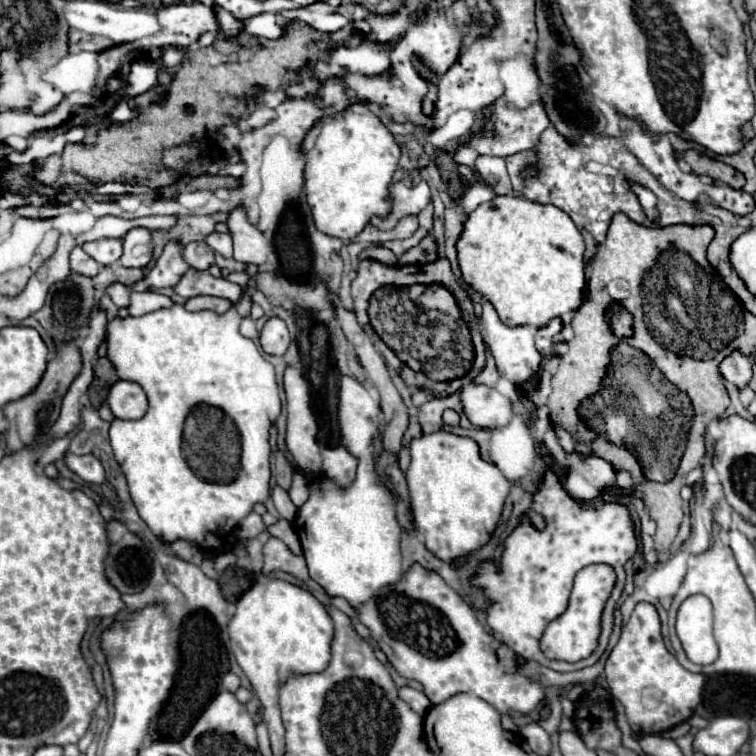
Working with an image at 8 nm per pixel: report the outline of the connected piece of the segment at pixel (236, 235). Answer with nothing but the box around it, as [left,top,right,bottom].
[226,207,271,265]

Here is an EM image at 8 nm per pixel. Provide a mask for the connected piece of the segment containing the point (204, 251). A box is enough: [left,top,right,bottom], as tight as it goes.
[184,241,214,271]

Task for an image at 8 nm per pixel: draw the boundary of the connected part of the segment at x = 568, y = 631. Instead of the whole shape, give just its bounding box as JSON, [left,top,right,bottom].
[540,565,616,661]

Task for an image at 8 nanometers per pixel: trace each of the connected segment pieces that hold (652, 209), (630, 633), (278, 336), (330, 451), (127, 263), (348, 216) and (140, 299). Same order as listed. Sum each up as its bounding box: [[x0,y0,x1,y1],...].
[[628,181,660,223],[604,603,704,735],[260,317,290,355],[322,443,358,487],[120,227,152,267],[304,111,400,239],[128,291,172,315]]

